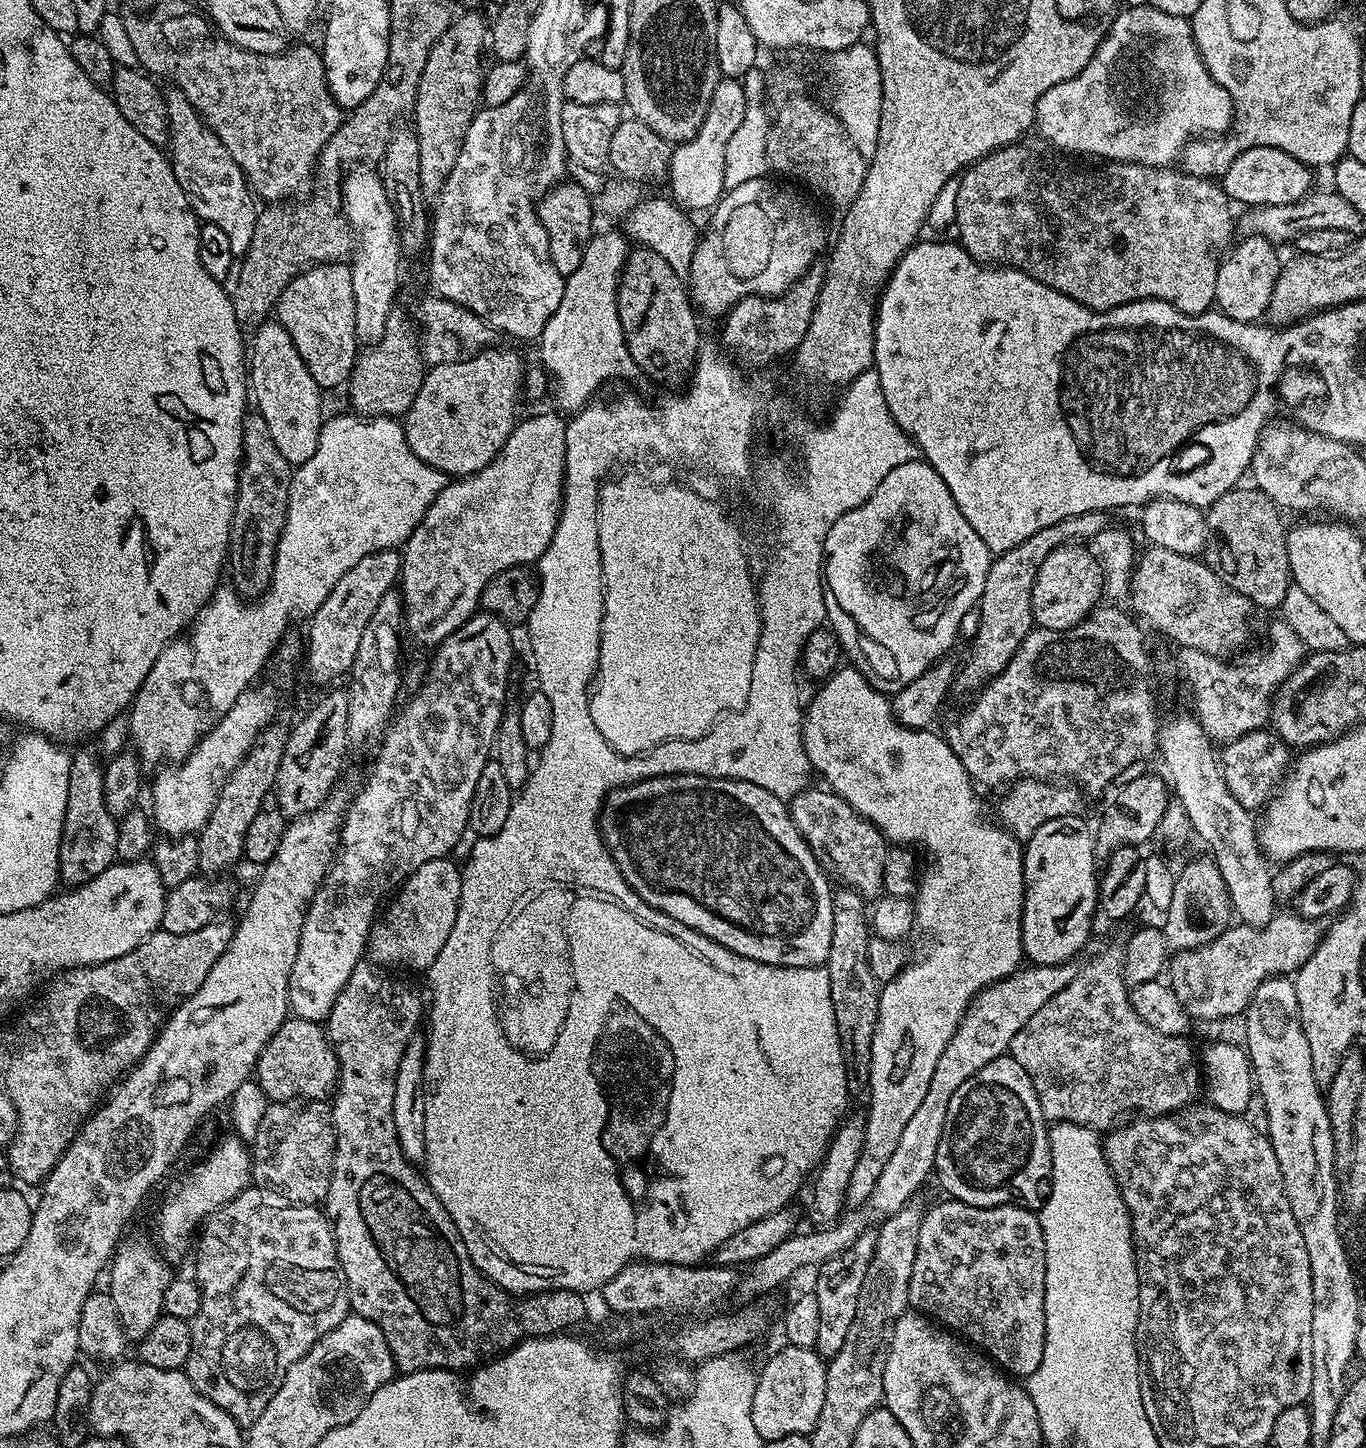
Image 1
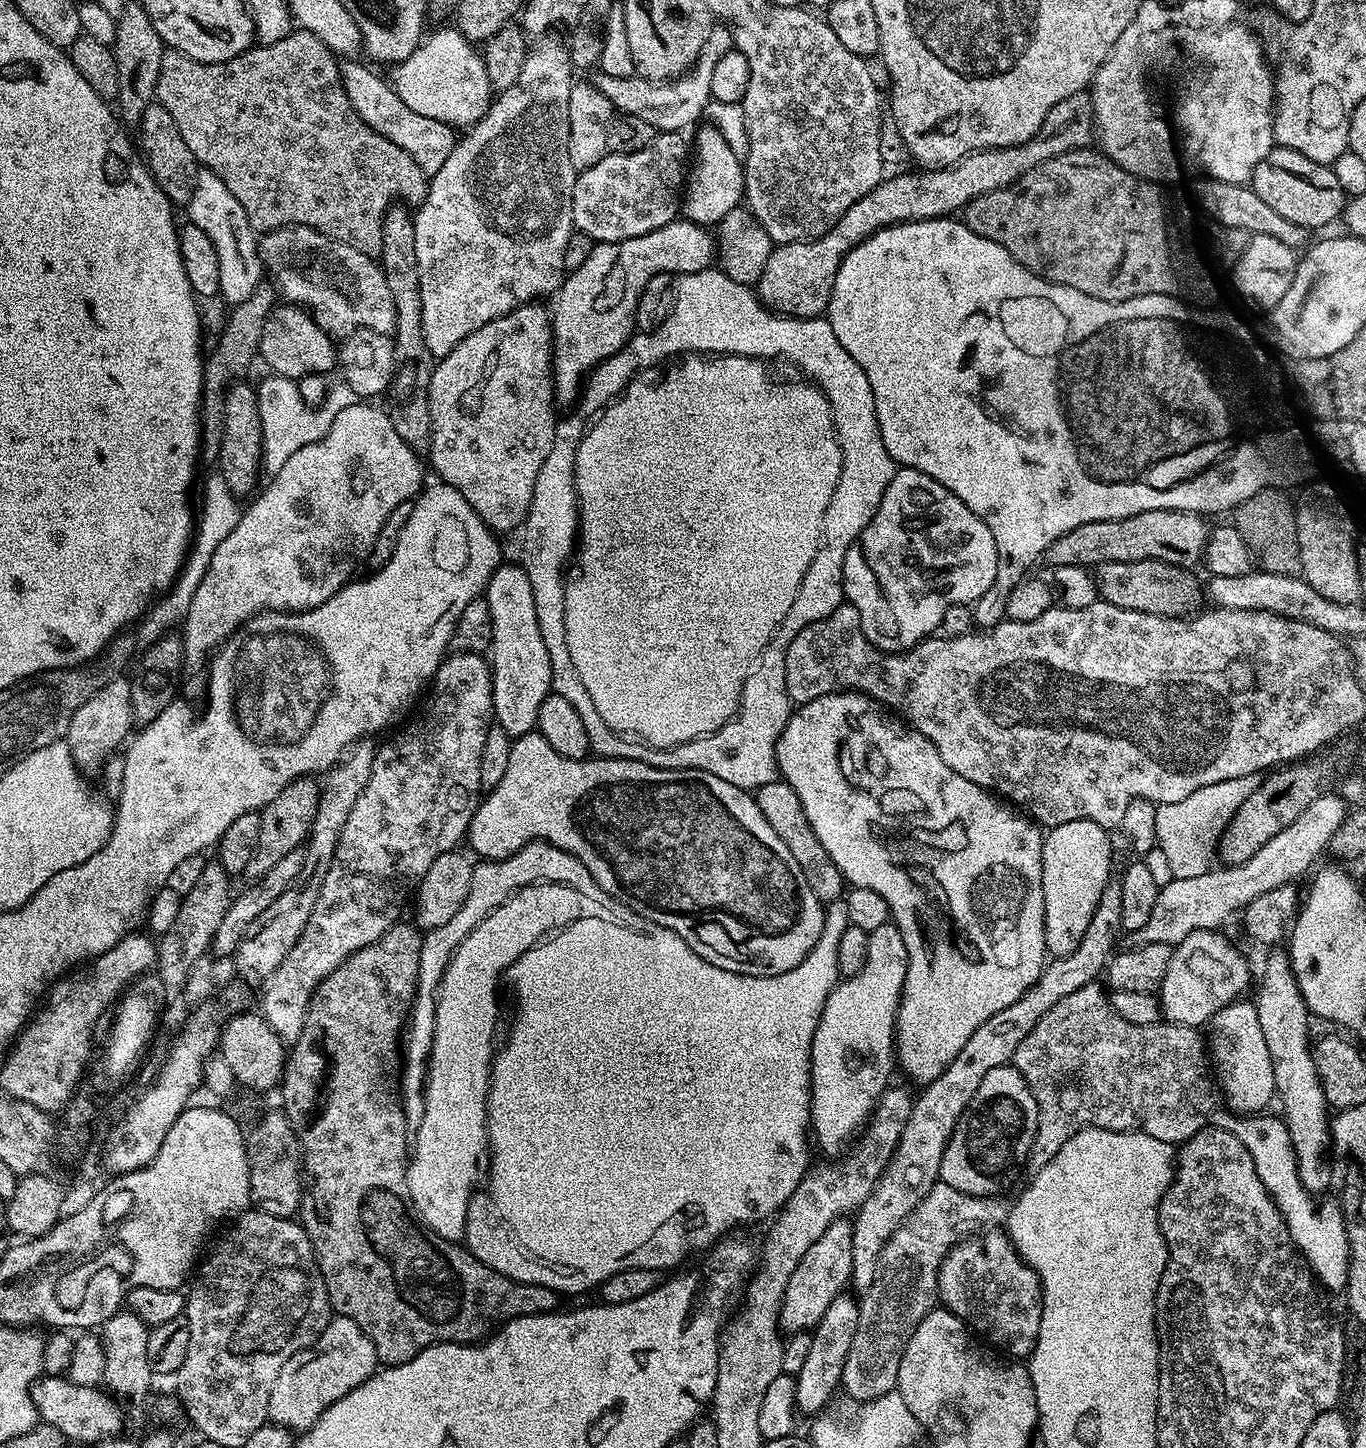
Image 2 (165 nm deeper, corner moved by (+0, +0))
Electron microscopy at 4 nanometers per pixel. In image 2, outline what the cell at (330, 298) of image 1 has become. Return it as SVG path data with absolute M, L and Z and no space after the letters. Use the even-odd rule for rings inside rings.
M287 302L273 307L260 339L259 359L269 364L277 376L299 382L303 376L323 376L338 364L338 344L312 320L303 308Z

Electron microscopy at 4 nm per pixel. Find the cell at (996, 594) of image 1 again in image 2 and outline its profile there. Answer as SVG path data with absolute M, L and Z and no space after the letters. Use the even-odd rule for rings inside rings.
M1146 510L1142 514L1134 514L1130 518L1118 518L1106 522L1086 522L1082 526L1074 526L1066 534L1053 541L1043 552L1043 559L1049 560L1049 565L1071 564L1083 562L1088 566L1105 564L1106 562L1142 562L1143 560L1161 560L1181 566L1192 566L1204 555L1204 547L1208 541L1210 524L1199 512L1183 512L1182 510Z

